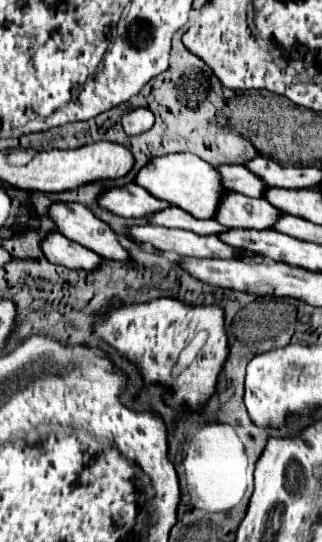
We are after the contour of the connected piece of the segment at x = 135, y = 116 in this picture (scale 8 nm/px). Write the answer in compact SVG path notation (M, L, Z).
M143 107L131 111L123 117L123 129L127 135L141 135L141 133L149 131L153 127L153 123L155 123L153 115Z

